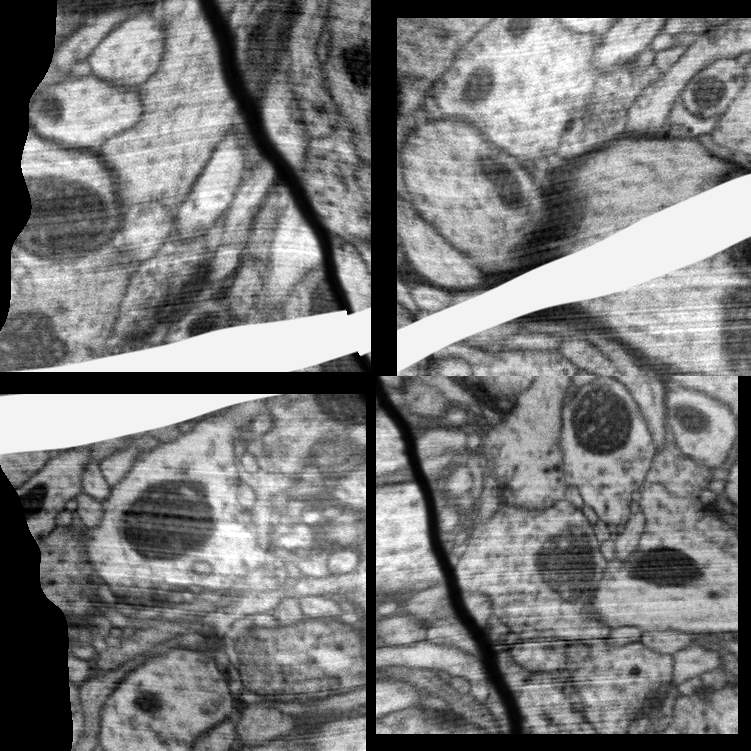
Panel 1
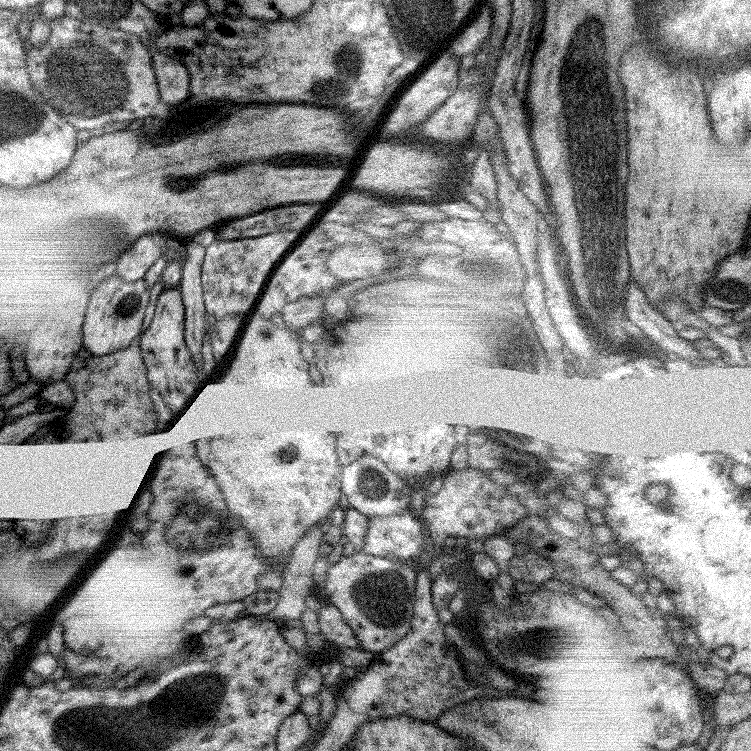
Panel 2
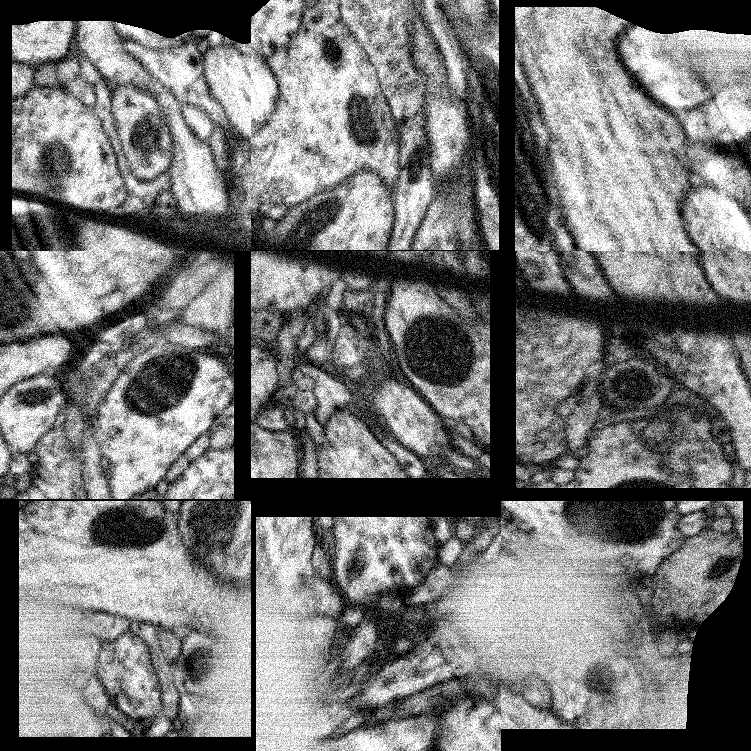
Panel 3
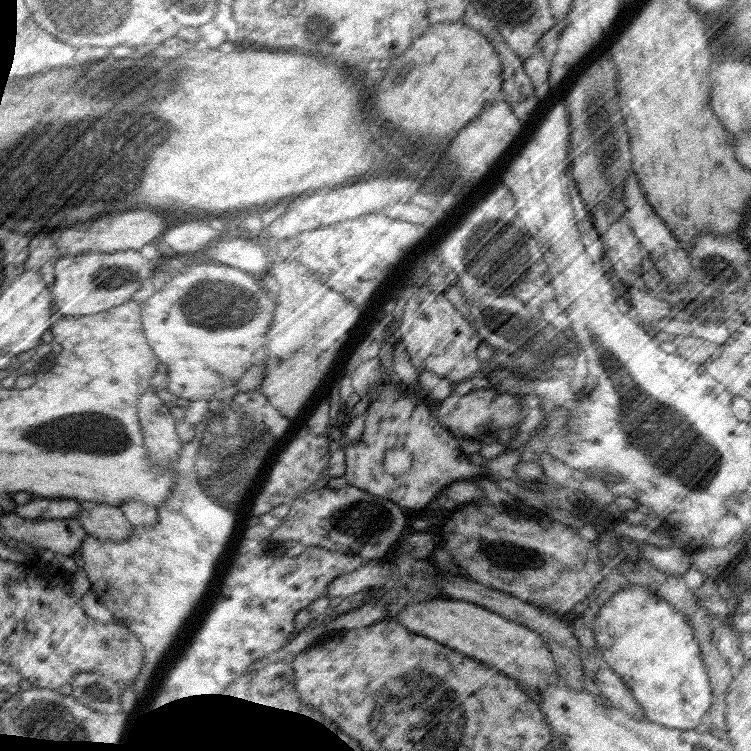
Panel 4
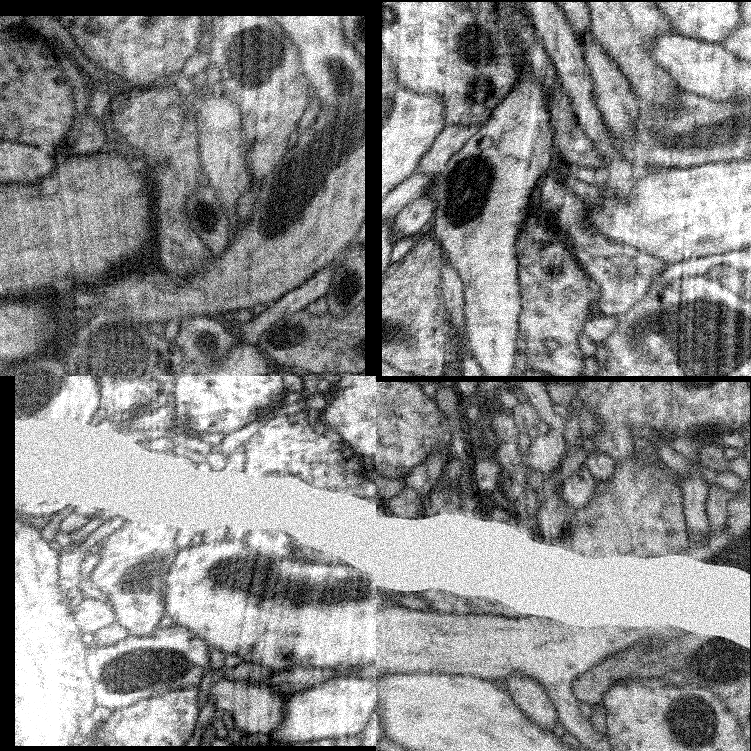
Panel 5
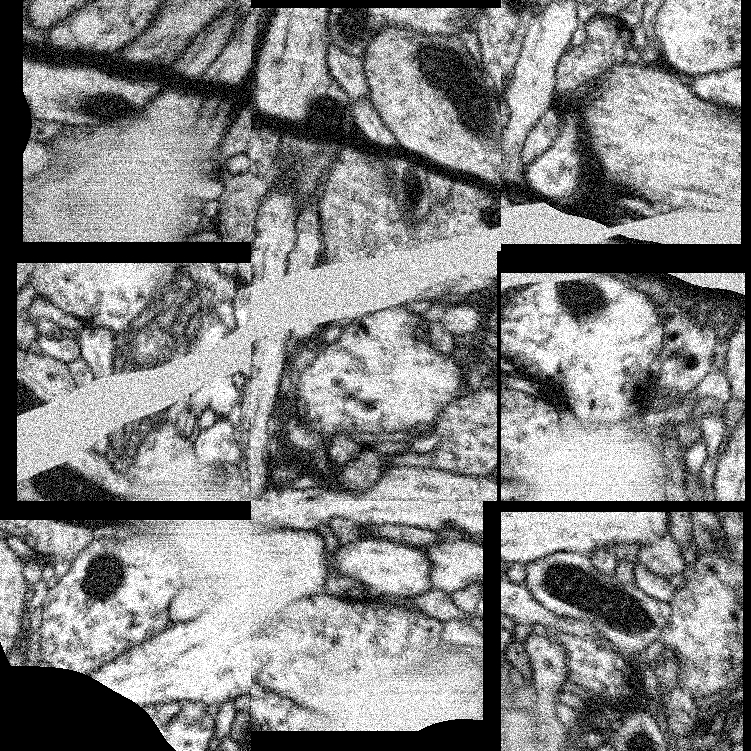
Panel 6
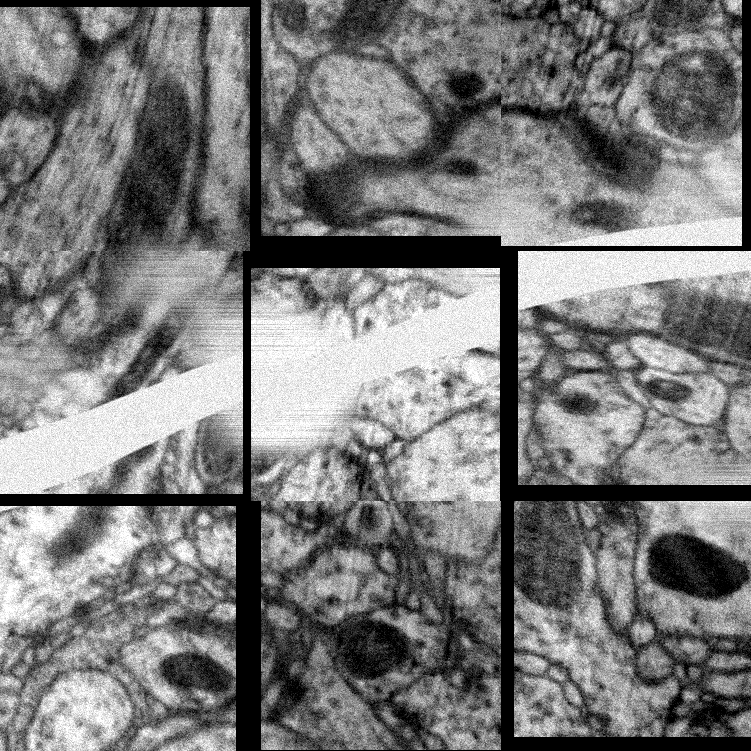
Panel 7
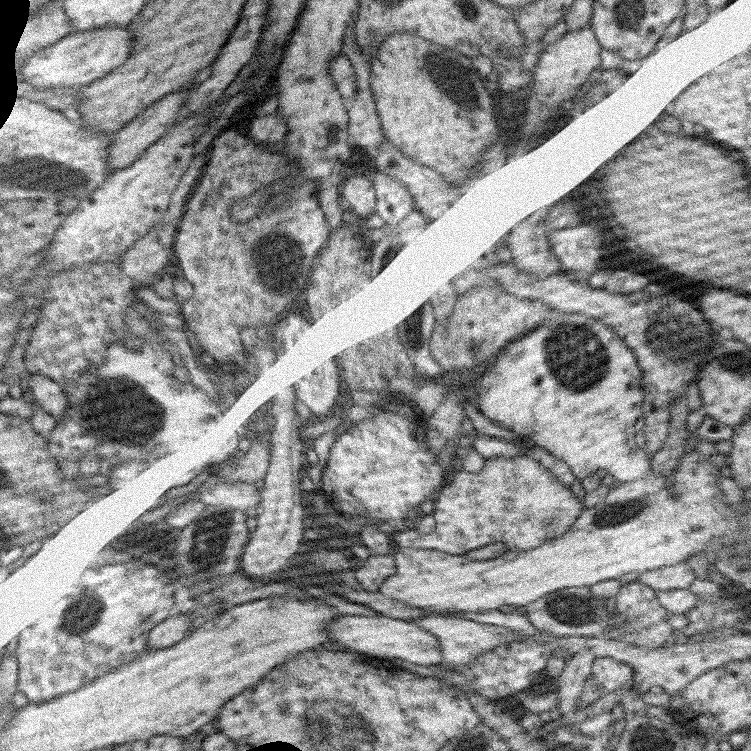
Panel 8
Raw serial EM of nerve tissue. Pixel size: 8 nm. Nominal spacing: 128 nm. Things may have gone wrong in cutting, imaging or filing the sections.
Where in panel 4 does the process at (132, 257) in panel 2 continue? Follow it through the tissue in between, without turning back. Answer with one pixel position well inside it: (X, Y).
(119, 234)

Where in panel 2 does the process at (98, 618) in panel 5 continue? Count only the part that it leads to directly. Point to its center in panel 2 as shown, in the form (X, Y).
(83, 633)

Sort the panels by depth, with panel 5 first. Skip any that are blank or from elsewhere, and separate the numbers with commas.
5, 6, 8, 3, 1, 4, 7, 2

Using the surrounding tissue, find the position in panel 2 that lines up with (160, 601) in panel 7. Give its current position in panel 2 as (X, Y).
(571, 574)

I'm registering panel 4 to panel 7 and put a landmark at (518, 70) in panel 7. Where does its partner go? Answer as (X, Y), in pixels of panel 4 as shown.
(301, 8)

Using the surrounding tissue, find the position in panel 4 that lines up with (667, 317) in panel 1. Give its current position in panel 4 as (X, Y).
(208, 171)

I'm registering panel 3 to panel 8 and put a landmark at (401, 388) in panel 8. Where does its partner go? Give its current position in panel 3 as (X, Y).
(335, 379)

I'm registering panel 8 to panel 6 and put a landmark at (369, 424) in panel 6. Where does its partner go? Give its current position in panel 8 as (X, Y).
(386, 506)

